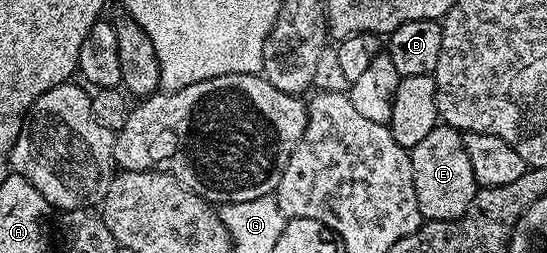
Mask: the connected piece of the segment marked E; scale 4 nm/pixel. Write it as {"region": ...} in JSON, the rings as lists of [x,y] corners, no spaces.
{"region":[[[439,123],[409,152],[421,215],[429,221],[452,221],[465,216],[471,200],[475,197],[477,186],[473,167],[469,164],[469,155],[465,155],[463,134],[458,129]]]}

